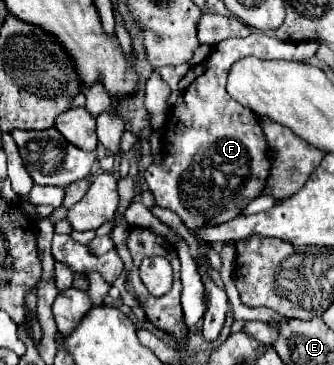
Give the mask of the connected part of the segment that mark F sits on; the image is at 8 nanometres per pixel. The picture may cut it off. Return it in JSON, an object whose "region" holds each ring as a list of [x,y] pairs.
{"region":[[[252,32],[248,38],[230,38],[224,42],[218,42],[212,46],[210,56],[200,62],[198,66],[192,66],[188,74],[180,80],[180,94],[178,102],[170,112],[170,124],[174,128],[174,134],[170,134],[166,156],[162,164],[152,164],[144,178],[156,198],[156,204],[160,208],[168,208],[176,212],[186,228],[190,232],[196,232],[204,226],[218,226],[220,222],[228,222],[236,218],[250,200],[258,198],[264,190],[266,178],[270,174],[270,160],[268,160],[268,144],[264,138],[264,132],[260,128],[258,116],[238,104],[230,94],[226,92],[226,78],[232,68],[232,64],[244,56],[256,56],[262,60],[296,60],[306,62],[310,60],[318,50],[318,42],[280,42],[272,36],[266,36],[262,32]]]}

